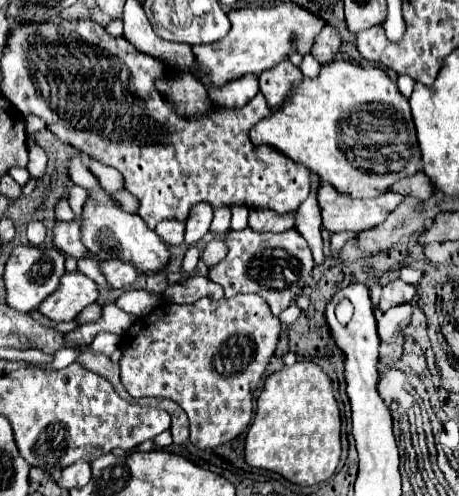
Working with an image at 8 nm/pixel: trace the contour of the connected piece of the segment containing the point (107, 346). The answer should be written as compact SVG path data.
M97 333L91 343L91 351L111 355L119 347L119 341L121 341L121 337L115 333Z

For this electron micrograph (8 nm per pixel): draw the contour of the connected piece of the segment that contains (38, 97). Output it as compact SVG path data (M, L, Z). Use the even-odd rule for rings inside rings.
M63 19L63 33L53 21L19 25L11 31L7 49L3 49L1 71L1 95L23 115L41 117L61 141L123 175L125 189L139 201L137 215L151 229L165 219L185 221L197 203L209 203L211 207L267 207L283 215L293 213L309 195L311 173L307 167L297 165L273 147L255 147L249 141L249 129L271 113L261 93L241 109L215 109L201 117L181 119L155 89L155 79L171 73L165 63L137 51L125 37L111 37L105 27L93 21Z

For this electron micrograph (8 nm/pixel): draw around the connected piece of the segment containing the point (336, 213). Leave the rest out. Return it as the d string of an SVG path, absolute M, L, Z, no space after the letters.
M319 181L317 203L321 207L321 227L329 233L365 231L377 227L399 203L401 195L385 193L375 199L351 199L339 195L329 183Z

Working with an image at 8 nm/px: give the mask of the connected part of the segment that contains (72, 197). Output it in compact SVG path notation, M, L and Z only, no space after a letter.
M73 185L71 191L68 193L69 204L77 219L79 219L81 213L83 213L83 205L85 205L87 197L89 197L89 193L87 193L83 187L79 187L79 185Z

